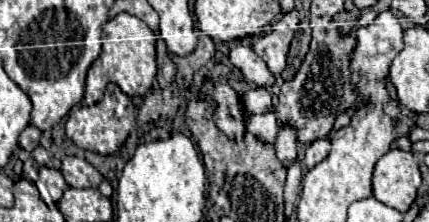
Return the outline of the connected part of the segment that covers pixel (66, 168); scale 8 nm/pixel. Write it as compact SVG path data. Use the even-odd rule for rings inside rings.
M65 157L61 173L63 173L67 185L77 187L77 189L99 187L99 183L103 181L103 175L91 163L87 163L85 159L79 159L79 157Z

